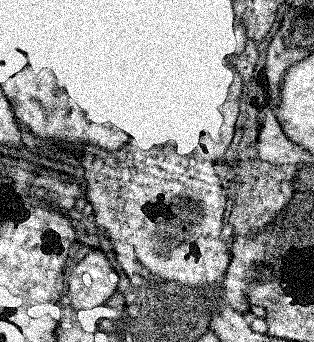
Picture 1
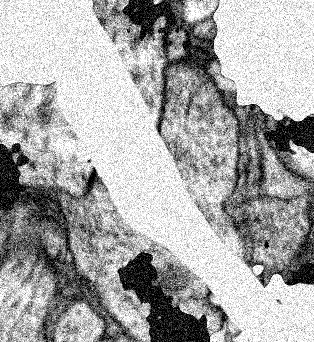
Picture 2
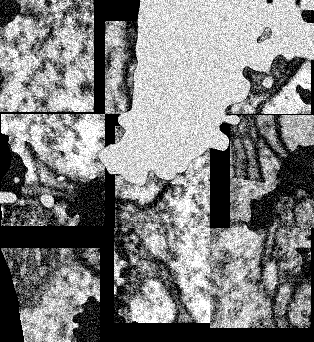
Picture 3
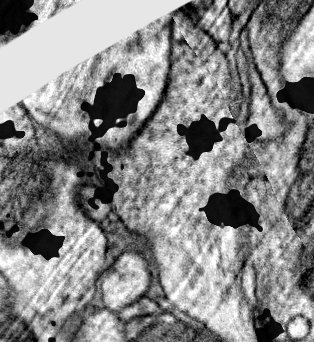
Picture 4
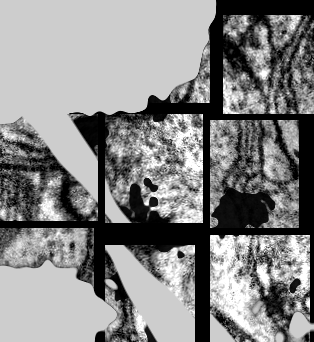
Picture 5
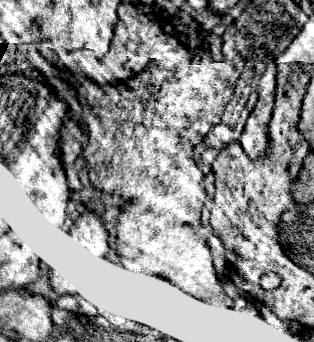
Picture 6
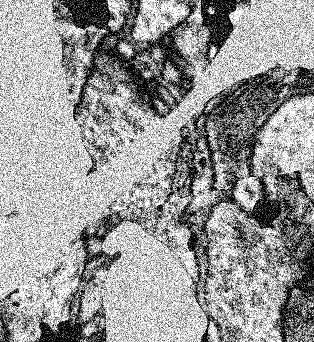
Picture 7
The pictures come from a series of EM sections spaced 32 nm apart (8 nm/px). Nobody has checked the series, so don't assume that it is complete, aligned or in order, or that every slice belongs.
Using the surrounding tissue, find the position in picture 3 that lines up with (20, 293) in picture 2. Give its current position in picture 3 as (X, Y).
(77, 299)

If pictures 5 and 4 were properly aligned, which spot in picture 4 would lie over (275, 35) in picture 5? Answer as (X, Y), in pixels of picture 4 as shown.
(232, 0)

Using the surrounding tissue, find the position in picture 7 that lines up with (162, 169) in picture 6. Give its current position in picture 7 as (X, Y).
(165, 226)

